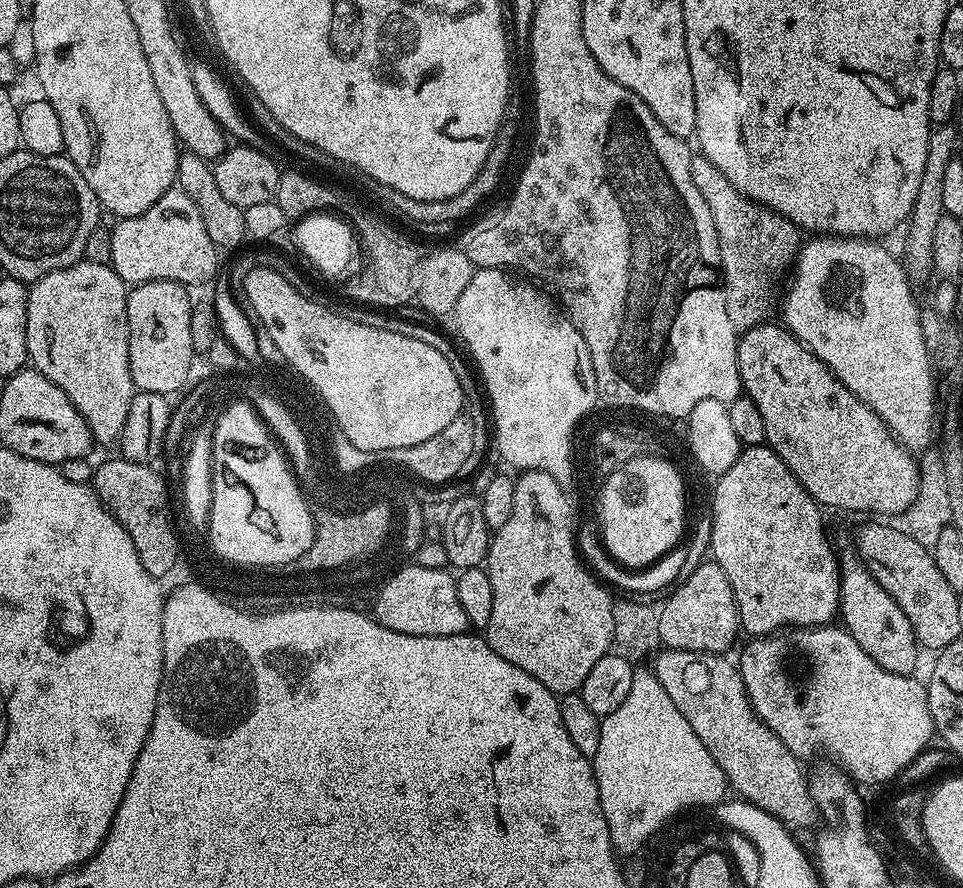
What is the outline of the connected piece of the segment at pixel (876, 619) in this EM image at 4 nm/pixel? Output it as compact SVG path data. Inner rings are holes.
M848 550L848 553L839 557L840 561L840 610L839 619L842 626L882 666L882 670L890 670L890 674L902 674L911 676L917 670L916 663L922 655L921 649L916 643L916 635L910 626L910 618L902 614L902 606L874 582L874 574L864 568L855 551Z

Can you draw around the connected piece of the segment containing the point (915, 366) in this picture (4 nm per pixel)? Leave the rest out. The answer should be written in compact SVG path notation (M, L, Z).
M816 234L811 237L812 240L803 245L800 255L796 258L796 263L791 269L792 285L788 288L788 293L784 296L784 320L783 327L789 332L793 332L796 339L801 344L806 345L816 357L818 357L829 370L840 379L842 386L849 388L852 393L857 396L863 404L870 406L870 410L874 410L874 414L878 414L878 418L882 418L882 422L892 433L895 434L897 440L913 454L920 454L923 448L928 448L932 444L932 418L936 414L936 382L932 378L932 360L928 357L930 347L923 340L922 326L920 325L920 311L916 306L916 300L912 297L913 285L910 283L910 277L904 270L904 265L899 259L896 260L883 248L883 243L877 242L872 238L861 238L858 236L837 236L833 238L828 234Z

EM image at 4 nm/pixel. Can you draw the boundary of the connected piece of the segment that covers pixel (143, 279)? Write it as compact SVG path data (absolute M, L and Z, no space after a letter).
M172 187L162 194L150 210L137 216L126 216L119 221L112 234L112 268L120 275L125 284L135 286L169 280L185 286L204 284L213 279L218 271L216 256L218 250L214 242L210 242L210 234L206 234L206 226L202 222L202 214L198 214L198 206L186 198L179 187Z

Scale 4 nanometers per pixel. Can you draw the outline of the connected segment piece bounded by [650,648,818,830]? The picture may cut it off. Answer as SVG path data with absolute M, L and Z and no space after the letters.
M664 648L650 668L657 684L670 694L674 706L678 706L682 718L690 722L702 746L710 750L710 758L722 766L729 789L739 799L749 800L774 814L789 829L808 828L816 820L818 805L810 791L809 777L804 777L801 757L795 756L786 742L758 718L746 694L739 667L728 658L715 652Z

